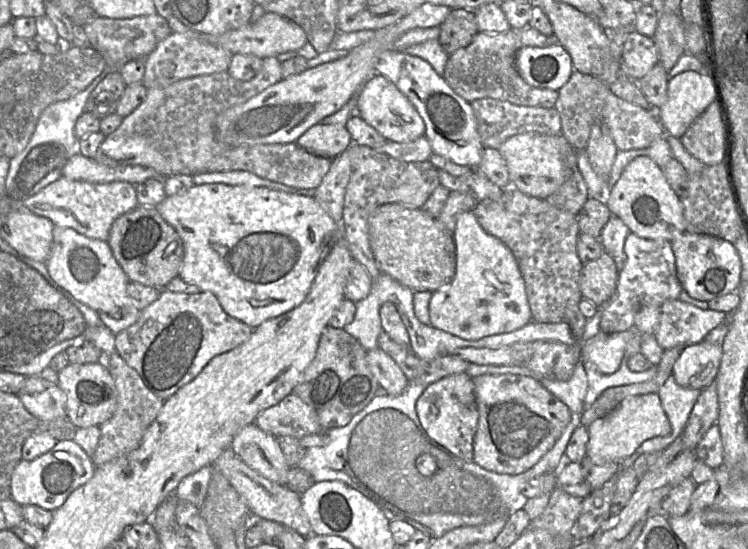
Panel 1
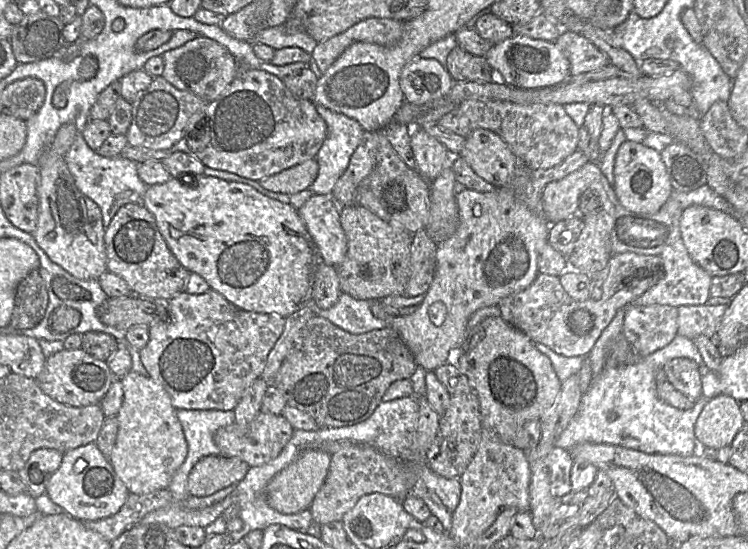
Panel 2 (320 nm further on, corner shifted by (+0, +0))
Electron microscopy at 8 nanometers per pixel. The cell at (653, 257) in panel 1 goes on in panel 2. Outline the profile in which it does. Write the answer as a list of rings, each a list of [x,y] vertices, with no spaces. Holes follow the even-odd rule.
[[[682,239],[667,246],[660,254],[663,266],[663,276],[641,296],[635,298],[629,305],[649,306],[653,304],[681,305],[705,304],[710,296],[709,290],[712,277],[689,255]]]

